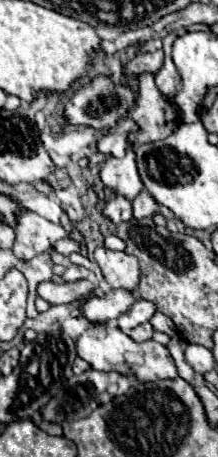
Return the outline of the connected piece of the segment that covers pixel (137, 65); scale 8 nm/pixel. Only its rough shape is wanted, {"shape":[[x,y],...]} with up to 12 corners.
{"shape":[[163,51],[139,53],[125,63],[123,73],[135,81],[139,73],[157,73]]}

